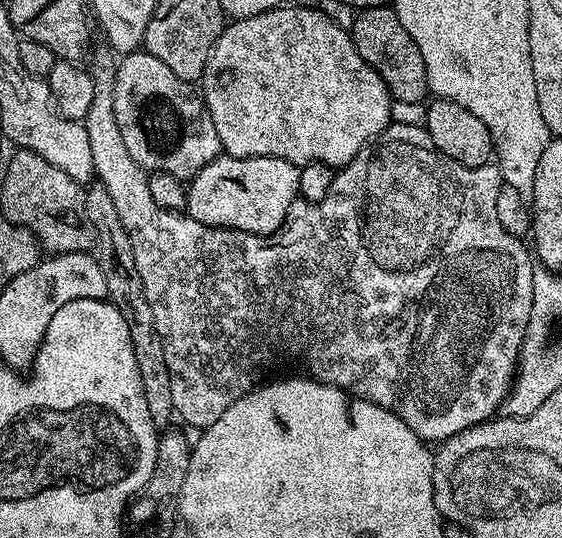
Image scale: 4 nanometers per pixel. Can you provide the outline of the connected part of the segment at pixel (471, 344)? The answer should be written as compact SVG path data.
M101 44L101 47L96 50L97 47L91 54L94 66L92 66L91 73L95 80L95 100L91 103L91 109L87 112L84 121L87 128L87 136L91 139L93 171L96 181L102 186L105 186L108 195L111 196L112 203L115 204L123 226L130 236L131 249L135 256L135 268L139 268L139 280L143 280L143 292L147 292L147 304L151 304L151 316L155 316L155 332L159 332L159 340L163 340L163 356L167 356L167 368L171 372L171 400L173 401L173 408L178 419L182 418L187 425L197 426L196 428L204 428L215 424L215 420L219 420L219 416L223 416L223 412L227 412L227 408L231 408L231 404L235 404L235 400L239 400L247 392L251 392L253 387L258 385L266 377L264 374L268 370L275 369L276 366L302 366L305 369L302 371L317 382L337 386L357 398L366 398L369 402L374 402L391 412L395 412L420 438L424 438L426 443L429 444L440 444L445 439L455 436L467 428L478 426L480 422L488 422L504 407L505 400L508 398L510 389L519 374L521 351L525 345L525 330L528 328L528 318L531 316L532 272L535 262L531 254L531 259L529 259L529 254L525 251L524 245L526 243L520 238L511 236L511 232L507 232L507 228L503 228L503 224L499 224L499 215L495 209L495 203L499 197L499 188L503 184L503 174L496 165L464 166L463 164L459 164L455 160L451 160L451 156L443 156L443 152L439 152L439 148L435 148L435 144L428 132L425 131L424 125L412 126L411 124L393 122L380 136L373 139L368 148L361 150L346 166L340 167L334 173L331 188L323 200L308 202L306 198L300 196L295 199L287 212L287 220L273 234L252 234L251 232L239 232L238 230L224 230L221 226L199 224L199 220L189 217L188 213L164 210L163 208L159 208L159 204L155 204L155 199L152 198L151 188L149 187L149 174L133 159L131 152L127 152L127 144L123 141L123 136L119 132L118 122L115 121L115 76L117 75L117 67L115 65L114 51L105 44Z

